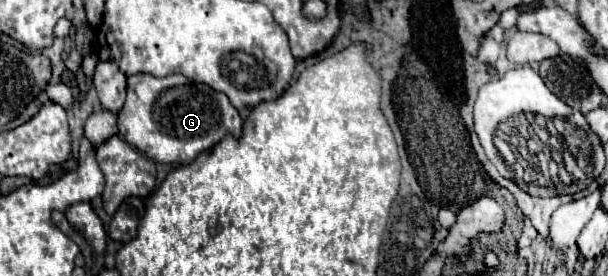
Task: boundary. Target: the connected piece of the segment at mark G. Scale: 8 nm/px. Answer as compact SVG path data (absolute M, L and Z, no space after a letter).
M134 74L128 78L128 98L122 112L118 114L118 134L128 144L136 146L156 162L188 164L200 152L210 150L226 134L234 134L238 138L240 132L242 132L242 118L238 116L238 110L230 104L226 94L214 92L206 84L196 84L182 74L170 74L164 78L156 78L150 74Z

